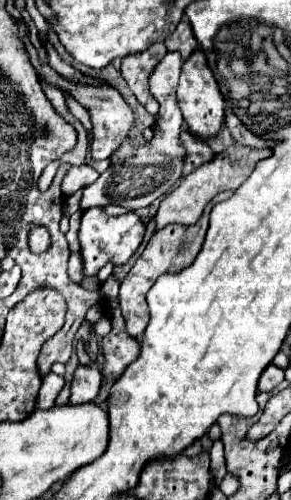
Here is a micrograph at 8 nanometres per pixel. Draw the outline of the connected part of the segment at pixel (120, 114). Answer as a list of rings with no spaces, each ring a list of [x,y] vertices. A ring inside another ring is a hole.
[[[20,27],[20,39],[24,41],[26,45],[26,51],[30,55],[30,61],[34,65],[34,69],[38,71],[40,77],[44,77],[48,83],[60,87],[60,89],[66,89],[78,103],[82,103],[88,113],[90,113],[90,121],[92,121],[92,127],[94,127],[94,141],[92,141],[92,159],[100,161],[100,159],[108,159],[116,147],[128,139],[134,123],[136,123],[136,115],[132,111],[132,107],[122,99],[122,95],[114,89],[114,87],[92,87],[92,85],[74,85],[74,83],[68,83],[66,79],[62,79],[60,75],[56,75],[48,65],[40,65],[40,59],[38,59],[38,51],[34,49],[34,45],[24,37],[24,29]]]

